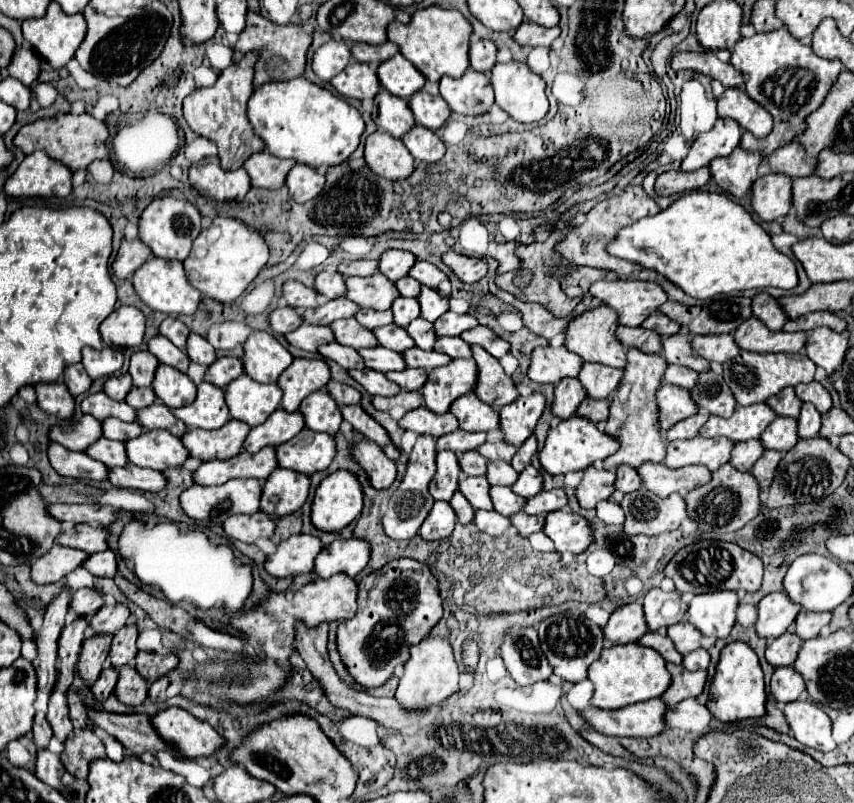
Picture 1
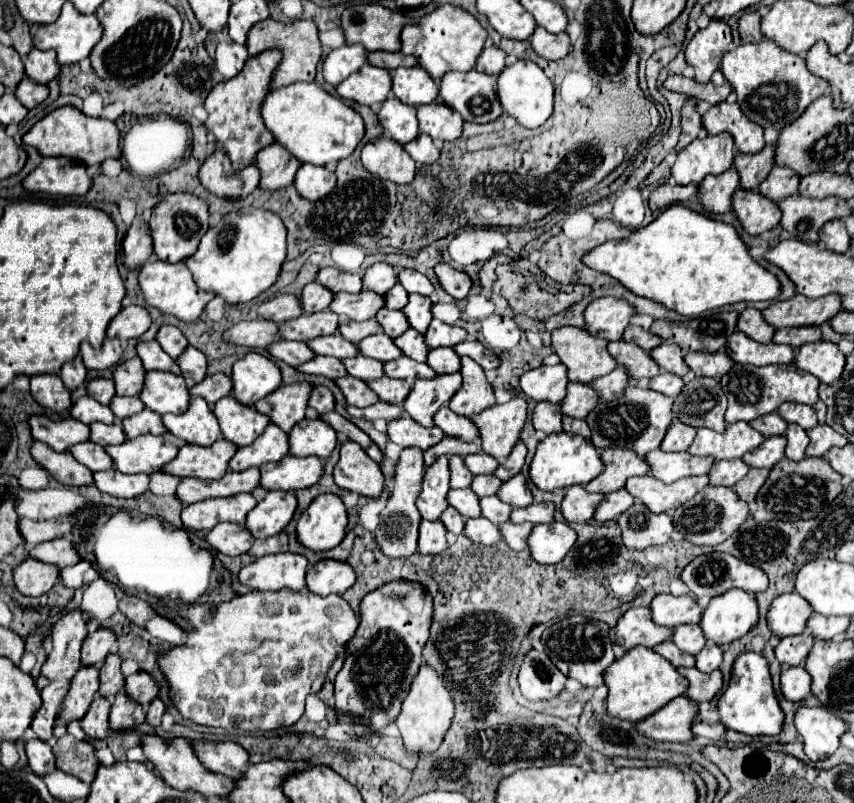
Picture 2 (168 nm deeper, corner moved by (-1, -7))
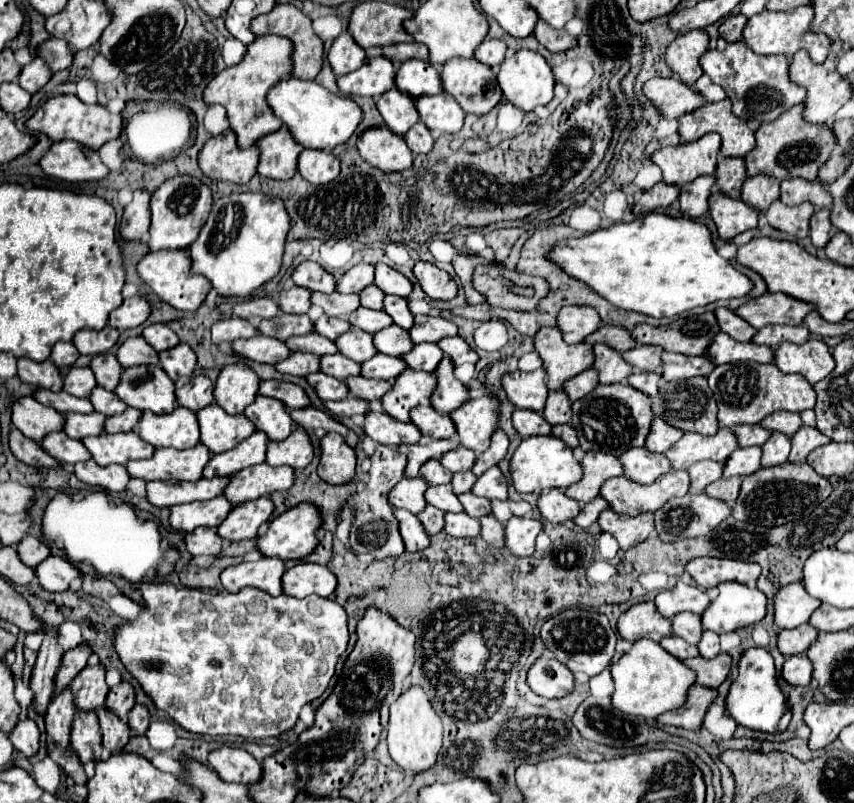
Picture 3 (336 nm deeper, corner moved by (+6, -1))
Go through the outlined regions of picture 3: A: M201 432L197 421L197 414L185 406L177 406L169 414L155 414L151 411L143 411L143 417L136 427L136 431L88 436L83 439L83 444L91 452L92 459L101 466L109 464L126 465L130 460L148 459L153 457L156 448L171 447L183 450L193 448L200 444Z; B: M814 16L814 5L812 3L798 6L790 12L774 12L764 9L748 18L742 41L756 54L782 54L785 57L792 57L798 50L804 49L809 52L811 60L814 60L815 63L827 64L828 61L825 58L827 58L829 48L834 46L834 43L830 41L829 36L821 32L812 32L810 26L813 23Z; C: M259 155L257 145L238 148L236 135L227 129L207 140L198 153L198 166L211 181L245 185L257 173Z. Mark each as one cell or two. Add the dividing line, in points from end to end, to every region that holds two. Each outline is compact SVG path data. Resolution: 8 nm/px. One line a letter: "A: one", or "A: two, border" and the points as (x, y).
A: two, border (136, 430), (136, 433), (142, 439), (148, 441), (155, 449)
B: one
C: one

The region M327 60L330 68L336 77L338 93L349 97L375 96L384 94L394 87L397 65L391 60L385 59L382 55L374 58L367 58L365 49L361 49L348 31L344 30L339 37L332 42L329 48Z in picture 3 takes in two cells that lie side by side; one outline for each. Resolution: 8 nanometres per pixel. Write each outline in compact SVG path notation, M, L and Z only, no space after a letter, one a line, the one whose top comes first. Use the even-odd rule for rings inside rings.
M346 30L332 42L328 52L327 60L335 77L357 70L366 60L365 49L361 49Z
M382 55L367 58L357 70L336 77L338 93L349 97L384 94L394 87L397 65Z

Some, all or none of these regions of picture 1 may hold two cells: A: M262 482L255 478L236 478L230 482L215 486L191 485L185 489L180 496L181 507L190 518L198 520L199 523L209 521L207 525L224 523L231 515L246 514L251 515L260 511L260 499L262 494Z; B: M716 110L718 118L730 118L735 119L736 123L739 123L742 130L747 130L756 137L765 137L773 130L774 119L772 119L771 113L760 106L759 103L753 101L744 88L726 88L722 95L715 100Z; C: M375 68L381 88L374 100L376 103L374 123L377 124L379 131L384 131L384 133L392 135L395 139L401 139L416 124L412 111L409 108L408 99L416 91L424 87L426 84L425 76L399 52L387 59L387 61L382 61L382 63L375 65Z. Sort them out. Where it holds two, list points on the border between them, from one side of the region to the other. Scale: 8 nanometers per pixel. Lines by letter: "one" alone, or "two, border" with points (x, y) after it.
A: one
B: one
C: two, border (381, 88), (383, 87), (392, 94), (407, 100)

